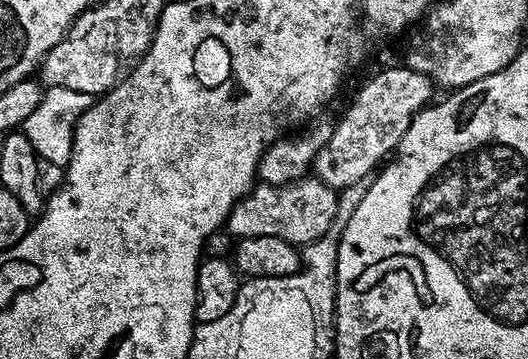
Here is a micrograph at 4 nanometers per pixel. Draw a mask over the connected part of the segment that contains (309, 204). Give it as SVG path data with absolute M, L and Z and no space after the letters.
M315 178L297 180L295 184L285 184L282 188L260 182L232 207L226 231L233 238L273 236L297 246L307 246L333 228L337 195L337 189Z

